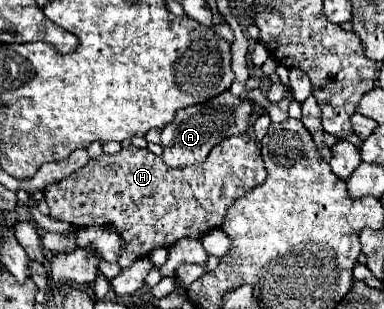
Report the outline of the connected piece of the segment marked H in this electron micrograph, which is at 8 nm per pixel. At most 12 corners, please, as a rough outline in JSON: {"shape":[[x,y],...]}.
{"shape":[[253,137],[169,167],[127,147],[45,187],[121,235],[119,265],[217,229],[265,181]]}

